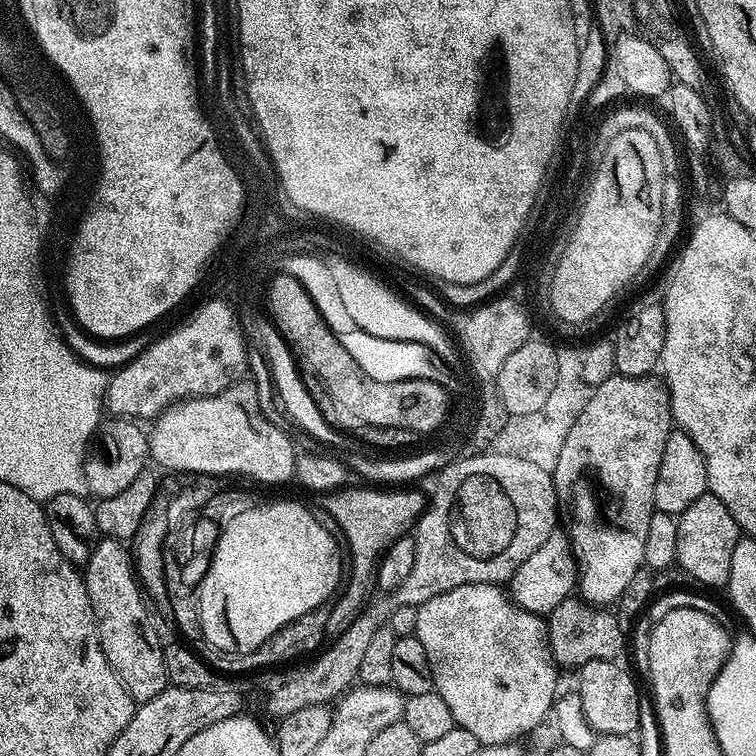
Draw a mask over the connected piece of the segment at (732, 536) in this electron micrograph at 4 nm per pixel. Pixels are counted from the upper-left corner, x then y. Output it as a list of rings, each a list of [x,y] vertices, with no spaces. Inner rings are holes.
[[[705,494],[680,513],[678,526],[678,554],[676,564],[688,576],[693,576],[708,588],[723,589],[730,578],[730,558],[734,558],[734,546],[742,538],[742,533],[730,510],[718,502],[718,498]]]

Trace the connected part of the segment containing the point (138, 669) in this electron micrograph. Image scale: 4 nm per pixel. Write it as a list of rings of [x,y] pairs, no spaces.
[[[97,539],[96,546],[92,549],[87,564],[83,565],[82,575],[86,590],[90,594],[92,609],[96,615],[96,629],[100,635],[100,645],[110,662],[110,666],[123,682],[124,689],[132,695],[133,701],[136,702],[143,702],[162,694],[162,690],[170,687],[166,662],[164,661],[165,645],[162,641],[160,642],[160,636],[156,633],[151,618],[148,617],[149,605],[146,603],[145,597],[142,595],[142,589],[136,579],[134,561],[129,549],[118,540]]]

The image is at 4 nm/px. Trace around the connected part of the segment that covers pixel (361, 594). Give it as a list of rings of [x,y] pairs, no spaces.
[[[345,486],[319,497],[324,507],[323,515],[328,515],[340,527],[339,535],[342,540],[344,535],[343,543],[346,545],[346,560],[352,563],[352,577],[349,580],[347,577],[342,591],[331,601],[330,618],[326,622],[328,638],[343,634],[359,618],[360,613],[369,607],[368,599],[372,591],[378,588],[376,572],[380,569],[380,559],[387,548],[398,542],[398,538],[409,535],[415,529],[416,521],[424,515],[426,507],[426,496],[414,488],[416,486],[362,487],[366,488]]]

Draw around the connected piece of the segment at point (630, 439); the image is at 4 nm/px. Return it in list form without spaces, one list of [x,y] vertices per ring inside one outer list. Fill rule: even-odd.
[[[637,376],[636,378],[614,378],[610,377],[606,382],[598,384],[591,389],[590,395],[583,405],[579,407],[580,413],[566,434],[566,442],[562,445],[558,464],[552,470],[552,481],[556,491],[556,502],[559,515],[562,517],[562,528],[568,538],[568,545],[572,548],[572,558],[576,564],[578,573],[578,592],[589,605],[612,606],[620,599],[622,590],[630,586],[630,578],[638,574],[638,570],[645,567],[644,555],[646,554],[646,533],[650,527],[650,518],[656,511],[654,502],[654,482],[658,482],[658,466],[662,466],[662,450],[666,450],[666,438],[674,430],[672,419],[672,407],[668,397],[668,389],[659,379],[652,376]]]

